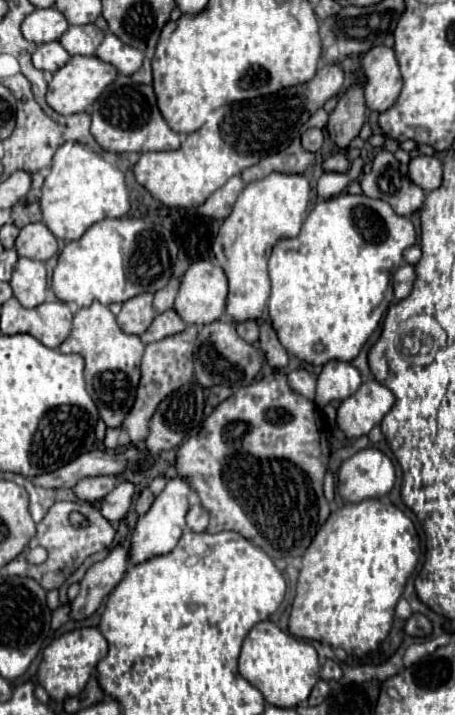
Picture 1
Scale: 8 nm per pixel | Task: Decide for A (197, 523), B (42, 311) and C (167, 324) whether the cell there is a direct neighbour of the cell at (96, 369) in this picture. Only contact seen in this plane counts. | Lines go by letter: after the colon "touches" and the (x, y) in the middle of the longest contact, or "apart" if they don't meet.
A: apart
B: touches (66, 337)
C: touches (142, 341)

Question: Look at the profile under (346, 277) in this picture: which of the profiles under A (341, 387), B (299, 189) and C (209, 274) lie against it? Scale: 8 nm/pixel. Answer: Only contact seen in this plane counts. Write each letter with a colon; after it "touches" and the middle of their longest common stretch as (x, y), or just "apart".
A: touches (335, 359)
B: touches (270, 257)
C: apart

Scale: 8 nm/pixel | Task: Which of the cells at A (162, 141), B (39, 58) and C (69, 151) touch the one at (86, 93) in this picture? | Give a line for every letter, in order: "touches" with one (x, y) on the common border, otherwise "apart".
A: touches (101, 92)
B: touches (61, 66)
C: apart

